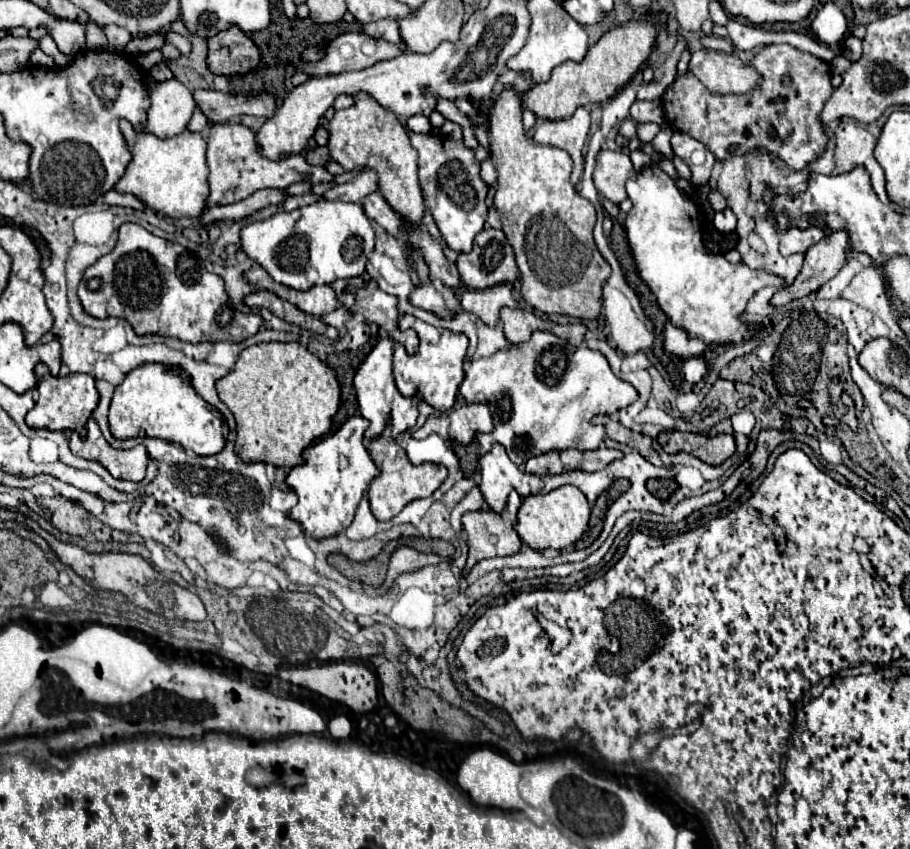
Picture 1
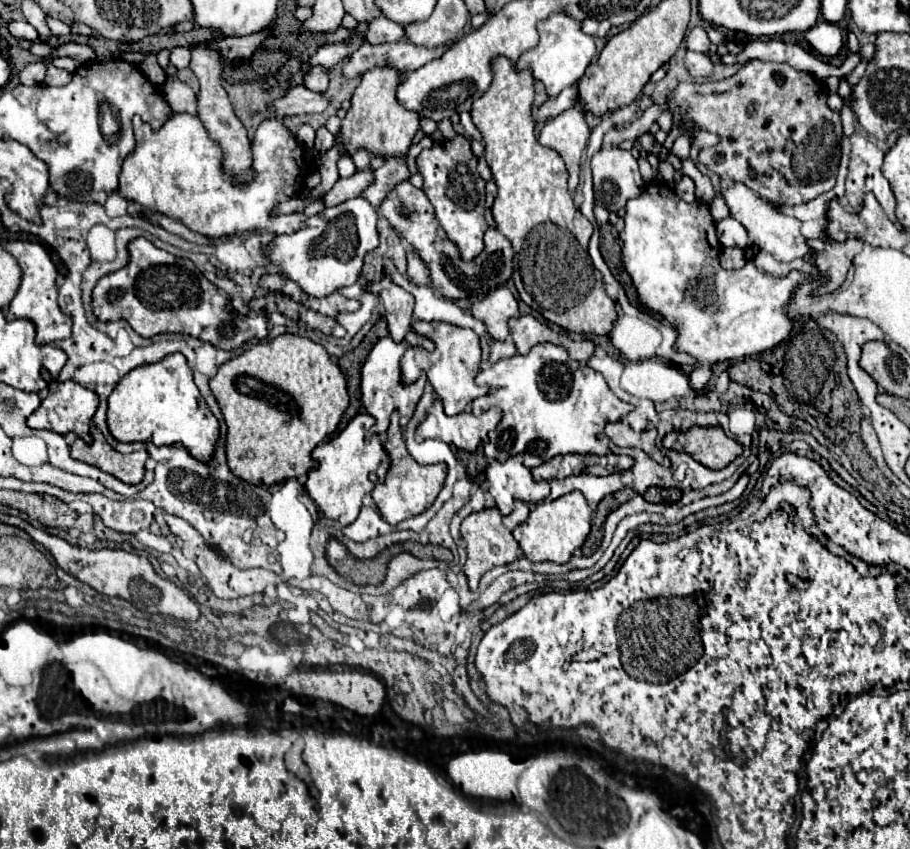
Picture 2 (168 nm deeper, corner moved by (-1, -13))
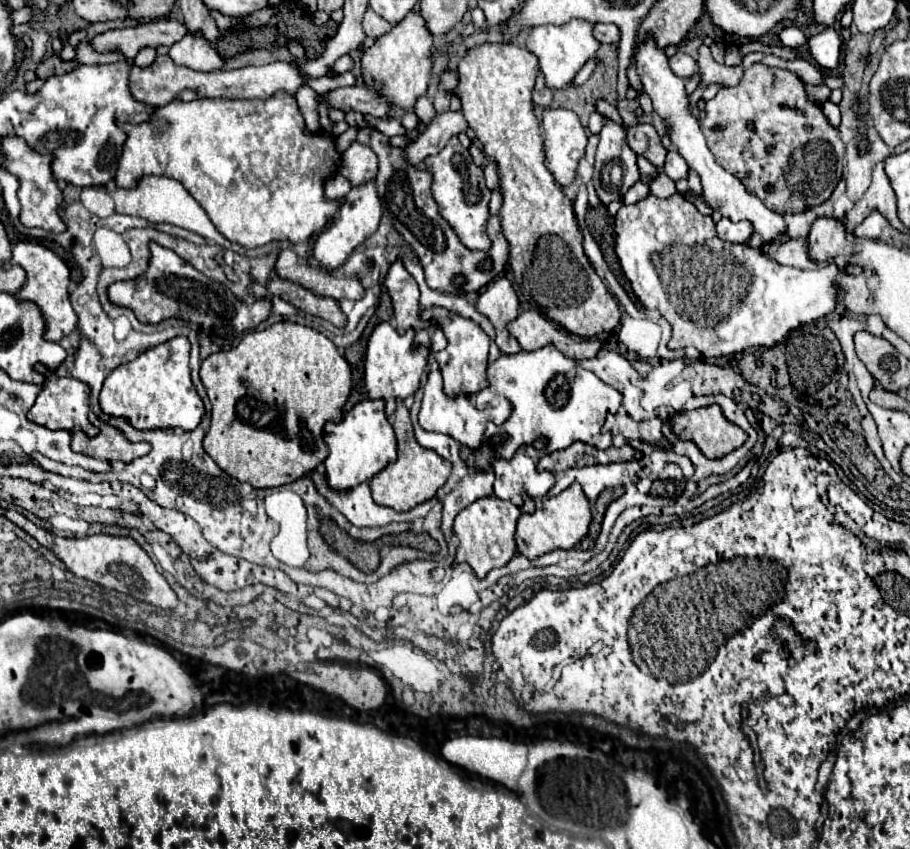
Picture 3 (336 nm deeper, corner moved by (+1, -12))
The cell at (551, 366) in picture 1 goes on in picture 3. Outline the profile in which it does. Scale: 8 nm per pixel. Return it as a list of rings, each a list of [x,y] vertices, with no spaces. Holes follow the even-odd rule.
[[[548,344],[544,348],[538,348],[534,352],[520,350],[518,354],[512,354],[512,356],[502,354],[496,362],[488,364],[486,374],[488,374],[489,386],[476,394],[476,408],[483,409],[483,407],[491,405],[495,395],[508,398],[508,402],[512,404],[510,418],[502,426],[486,430],[488,446],[494,450],[494,454],[498,458],[504,458],[504,460],[510,460],[522,444],[528,446],[528,454],[534,460],[540,460],[542,456],[548,456],[556,450],[564,450],[572,442],[584,442],[584,444],[594,446],[594,444],[598,444],[596,438],[598,438],[598,434],[604,426],[606,414],[608,412],[618,412],[618,408],[622,406],[622,394],[616,388],[604,384],[594,372],[584,370],[576,360],[566,358],[552,344]]]

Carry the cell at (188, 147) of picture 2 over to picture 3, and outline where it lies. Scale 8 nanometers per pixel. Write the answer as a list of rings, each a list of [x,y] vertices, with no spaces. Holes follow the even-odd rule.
[[[278,92],[274,98],[268,100],[224,100],[224,98],[204,98],[204,100],[192,100],[192,102],[182,102],[182,100],[172,100],[166,106],[156,108],[156,112],[152,114],[152,118],[148,122],[142,124],[122,124],[122,130],[128,134],[126,144],[124,144],[124,152],[122,158],[118,162],[118,172],[116,172],[116,186],[118,188],[132,188],[136,186],[136,182],[144,176],[166,176],[166,178],[174,178],[178,180],[192,196],[194,200],[206,210],[206,214],[210,216],[212,224],[216,226],[216,230],[220,230],[220,234],[224,234],[224,238],[228,238],[230,242],[236,242],[244,248],[258,248],[264,246],[268,242],[306,242],[306,238],[310,238],[314,232],[320,232],[328,218],[332,218],[340,204],[344,200],[338,202],[326,202],[322,192],[324,192],[324,182],[336,172],[338,168],[338,160],[340,160],[340,152],[334,146],[334,138],[330,134],[304,134],[304,118],[298,110],[298,104],[294,100],[294,96],[288,96],[284,92]]]

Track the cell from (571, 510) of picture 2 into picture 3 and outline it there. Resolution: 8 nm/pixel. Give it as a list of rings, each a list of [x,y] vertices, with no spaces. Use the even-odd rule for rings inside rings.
[[[572,484],[558,496],[544,498],[542,506],[534,514],[522,514],[518,518],[518,526],[514,534],[518,552],[528,560],[534,560],[552,550],[570,550],[588,534],[590,520],[592,520],[592,510],[588,498],[584,496],[580,484]]]

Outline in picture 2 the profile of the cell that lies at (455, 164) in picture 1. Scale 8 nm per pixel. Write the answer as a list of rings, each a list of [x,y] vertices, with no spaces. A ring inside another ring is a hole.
[[[456,135],[452,141],[434,143],[430,149],[422,149],[416,157],[418,171],[424,175],[424,191],[434,205],[436,219],[446,231],[448,239],[458,245],[462,259],[470,261],[484,249],[484,231],[488,229],[484,219],[484,179],[476,169],[476,157],[470,151],[470,143],[464,135]]]

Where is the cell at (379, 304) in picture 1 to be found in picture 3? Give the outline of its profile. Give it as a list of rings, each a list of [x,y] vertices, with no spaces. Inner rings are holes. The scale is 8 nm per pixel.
[[[396,260],[386,275],[384,286],[392,298],[394,306],[394,326],[398,334],[404,334],[408,328],[422,328],[420,306],[418,306],[418,286],[414,278],[406,272],[400,260]]]

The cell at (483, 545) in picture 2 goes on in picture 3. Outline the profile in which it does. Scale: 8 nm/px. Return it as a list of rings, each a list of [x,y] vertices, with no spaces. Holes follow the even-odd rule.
[[[494,496],[480,498],[468,508],[464,508],[454,520],[454,534],[460,540],[456,562],[470,564],[470,568],[478,578],[484,578],[492,568],[504,566],[516,554],[514,530],[516,530],[518,516],[520,516],[520,510],[514,504]]]

